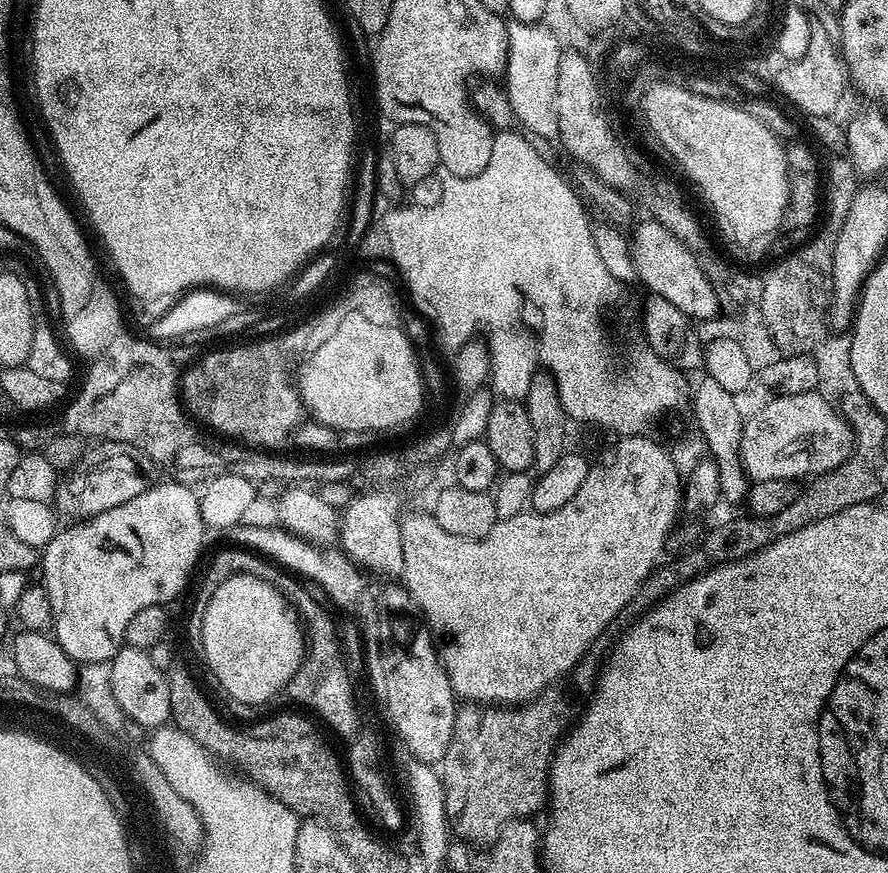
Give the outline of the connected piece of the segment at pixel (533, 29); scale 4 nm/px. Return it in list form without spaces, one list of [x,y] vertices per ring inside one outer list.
[[[521,20],[508,24],[506,91],[515,116],[515,123],[520,123],[519,127],[533,137],[551,136],[552,138],[559,130],[556,95],[562,46],[559,38],[546,25],[547,23],[544,22],[527,24]]]

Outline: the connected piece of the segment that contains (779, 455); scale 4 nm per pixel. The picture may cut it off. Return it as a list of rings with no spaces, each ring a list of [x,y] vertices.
[[[819,391],[790,394],[789,396],[773,395],[752,417],[744,420],[741,434],[741,465],[749,481],[779,480],[799,481],[800,476],[811,478],[823,476],[825,472],[834,470],[844,459],[852,454],[852,427],[840,415],[837,405],[829,397]]]

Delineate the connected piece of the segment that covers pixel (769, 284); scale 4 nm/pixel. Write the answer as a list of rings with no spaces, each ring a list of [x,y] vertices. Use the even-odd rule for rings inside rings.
[[[816,238],[794,251],[782,262],[762,274],[750,272],[737,273],[736,290],[758,306],[762,314],[761,323],[768,331],[772,343],[779,348],[781,355],[803,356],[813,353],[820,343],[829,335],[826,326],[826,316],[832,306],[831,279],[833,268],[833,243],[828,239]]]

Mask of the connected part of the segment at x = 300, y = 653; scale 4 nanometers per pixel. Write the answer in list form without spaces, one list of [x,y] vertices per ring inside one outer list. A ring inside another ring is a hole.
[[[250,575],[226,578],[226,582],[219,584],[207,599],[204,617],[198,620],[198,640],[204,643],[204,660],[213,678],[224,687],[225,694],[233,696],[240,704],[264,704],[279,692],[281,695],[304,661],[306,651],[306,633],[295,608],[274,586]]]

